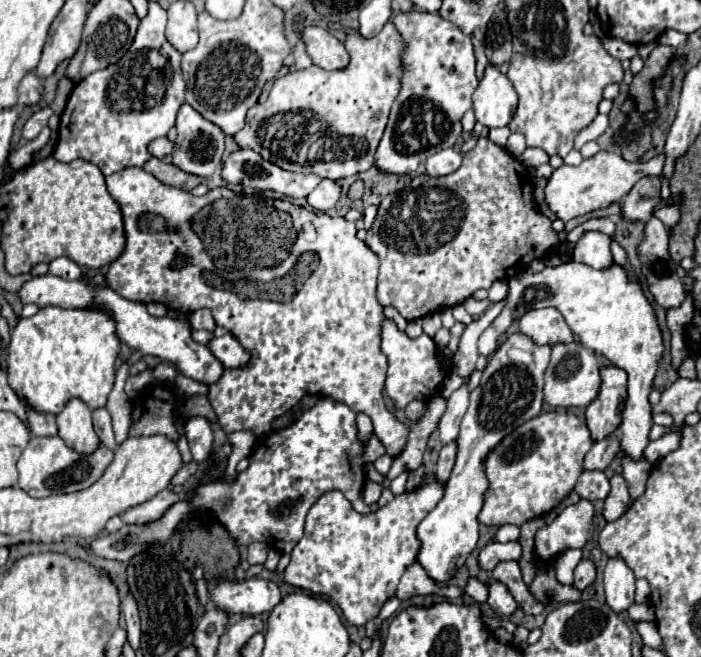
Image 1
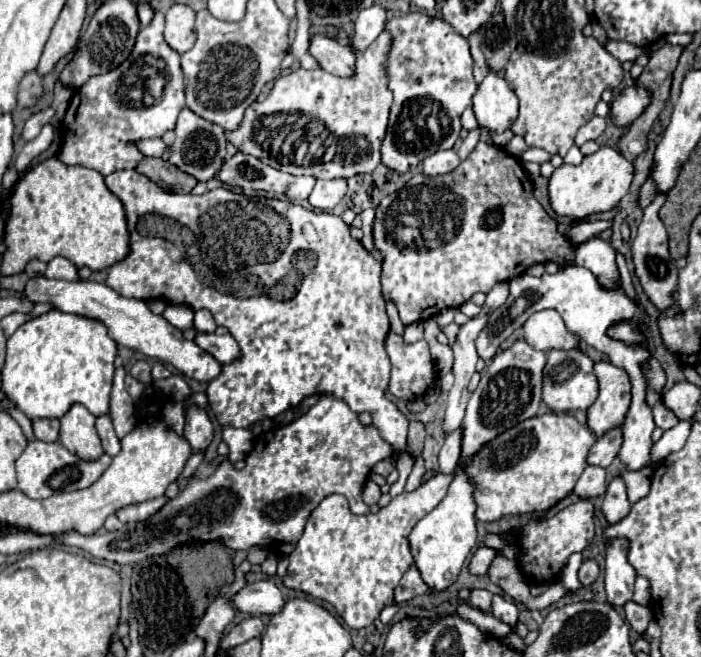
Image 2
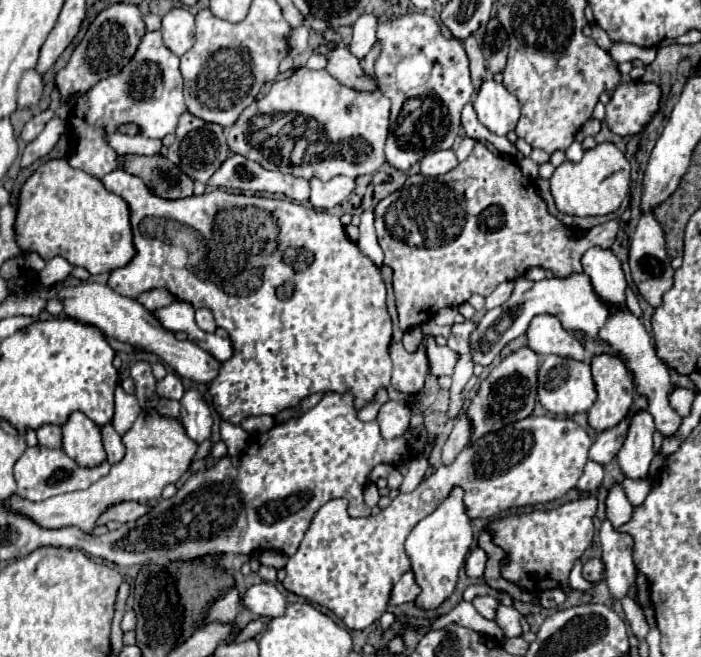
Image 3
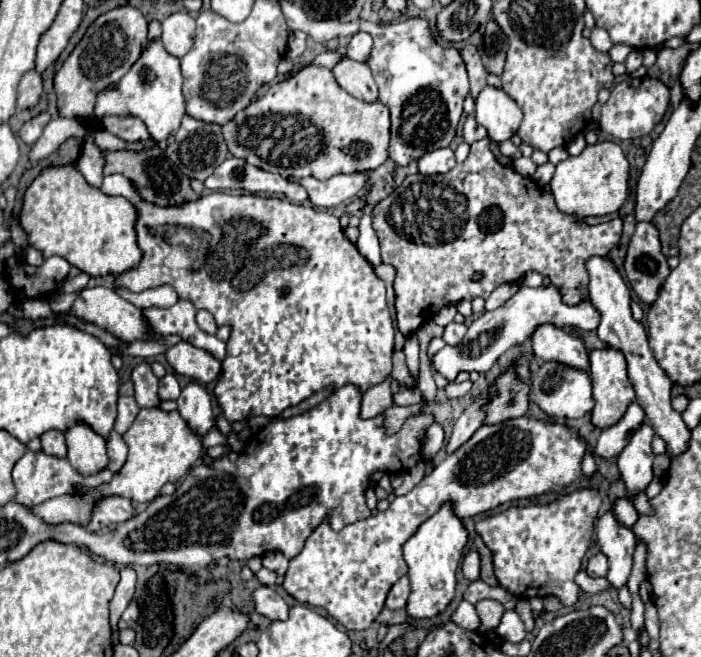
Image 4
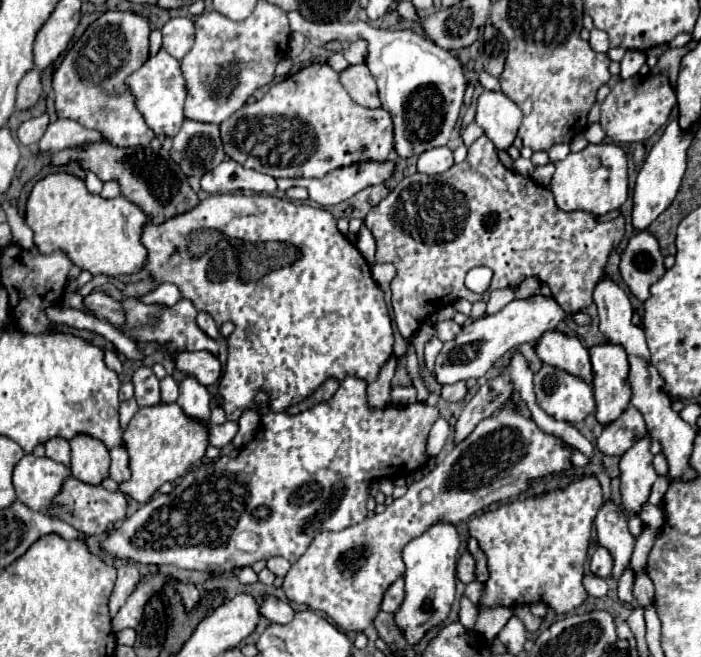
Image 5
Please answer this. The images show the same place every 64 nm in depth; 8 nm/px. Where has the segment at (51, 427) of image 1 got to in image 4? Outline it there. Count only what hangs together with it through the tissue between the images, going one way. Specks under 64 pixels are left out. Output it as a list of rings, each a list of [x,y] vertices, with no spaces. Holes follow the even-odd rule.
[[[44,432],[44,436],[40,436],[40,442],[42,442],[42,450],[46,454],[52,454],[52,456],[58,456],[58,458],[64,458],[66,456],[66,444],[64,444],[64,434],[62,432]]]

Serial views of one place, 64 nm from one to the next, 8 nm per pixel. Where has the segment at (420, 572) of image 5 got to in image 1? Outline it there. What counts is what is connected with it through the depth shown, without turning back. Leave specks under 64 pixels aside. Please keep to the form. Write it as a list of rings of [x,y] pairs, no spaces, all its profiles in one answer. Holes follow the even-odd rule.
[[[522,332],[510,334],[490,356],[488,366],[482,372],[480,386],[470,392],[470,406],[460,424],[458,454],[450,480],[444,486],[444,496],[438,506],[420,522],[418,538],[422,548],[418,562],[436,582],[446,582],[466,562],[478,542],[478,514],[488,490],[488,476],[484,460],[488,452],[504,440],[520,424],[532,420],[542,410],[542,386],[544,372],[550,362],[550,346],[538,346]]]

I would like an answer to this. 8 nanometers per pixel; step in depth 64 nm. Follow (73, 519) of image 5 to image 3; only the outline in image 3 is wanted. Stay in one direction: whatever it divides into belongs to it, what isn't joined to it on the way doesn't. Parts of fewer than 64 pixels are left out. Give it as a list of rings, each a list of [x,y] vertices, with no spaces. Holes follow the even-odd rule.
[[[122,502],[116,506],[110,506],[98,520],[98,524],[106,524],[108,520],[118,520],[118,522],[134,522],[140,516],[150,512],[150,504],[138,504],[138,502]]]

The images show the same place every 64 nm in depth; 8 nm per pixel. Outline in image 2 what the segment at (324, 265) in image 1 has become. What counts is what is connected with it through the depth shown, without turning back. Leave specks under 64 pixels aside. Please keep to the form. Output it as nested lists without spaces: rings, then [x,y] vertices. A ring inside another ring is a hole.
[[[134,168],[110,174],[106,178],[106,186],[124,204],[130,232],[130,252],[124,260],[108,268],[106,286],[122,294],[124,298],[136,298],[144,302],[164,298],[168,304],[184,304],[192,310],[206,308],[212,312],[216,324],[228,328],[228,332],[240,344],[242,356],[232,364],[226,364],[220,376],[214,378],[206,390],[210,408],[224,428],[250,428],[266,418],[274,418],[284,410],[298,406],[300,400],[306,396],[332,394],[344,400],[358,414],[370,412],[374,418],[374,426],[378,428],[380,436],[392,446],[394,454],[406,450],[408,420],[384,396],[390,378],[390,360],[384,350],[390,322],[380,290],[380,262],[362,246],[362,242],[350,236],[350,226],[340,216],[306,210],[304,206],[296,206],[288,200],[248,198],[226,188],[214,188],[202,196],[164,192],[164,188],[160,188],[156,182],[148,180],[148,176],[136,172]],[[258,206],[270,206],[274,212],[286,218],[290,234],[288,246],[280,246],[282,232],[276,240],[276,230],[272,230],[272,222],[268,228],[268,216],[264,214],[264,210],[260,214]],[[206,212],[212,214],[208,218],[208,226],[204,228],[200,220]],[[156,218],[168,218],[184,224],[184,228],[188,228],[196,236],[198,250],[204,262],[204,272],[196,274],[194,264],[188,258],[182,258],[180,262],[174,262],[170,258],[174,242],[164,238],[160,226],[154,226]],[[204,240],[214,240],[214,264],[212,260],[208,262],[208,256],[212,256],[212,252],[208,250],[210,244],[206,244]]]

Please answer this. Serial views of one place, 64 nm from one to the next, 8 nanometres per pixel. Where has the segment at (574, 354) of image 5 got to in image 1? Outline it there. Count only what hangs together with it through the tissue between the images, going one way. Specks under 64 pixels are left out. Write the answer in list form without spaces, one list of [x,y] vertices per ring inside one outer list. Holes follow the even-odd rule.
[[[556,308],[526,312],[520,318],[520,332],[530,336],[536,344],[558,344],[574,340],[574,334],[570,332],[562,314]]]

